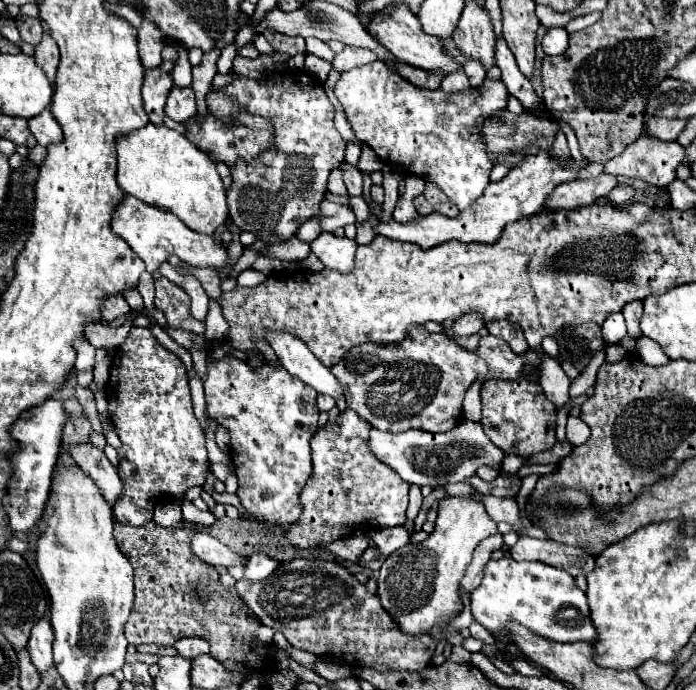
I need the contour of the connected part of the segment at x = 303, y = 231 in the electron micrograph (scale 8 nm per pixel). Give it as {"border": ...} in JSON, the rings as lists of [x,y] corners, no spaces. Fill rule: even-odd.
{"border":[[[316,215],[316,217],[312,217],[308,223],[304,223],[304,225],[298,229],[296,235],[298,235],[302,241],[308,241],[308,243],[310,243],[314,237],[320,235],[320,231],[322,231],[322,229],[320,229],[320,215]]]}

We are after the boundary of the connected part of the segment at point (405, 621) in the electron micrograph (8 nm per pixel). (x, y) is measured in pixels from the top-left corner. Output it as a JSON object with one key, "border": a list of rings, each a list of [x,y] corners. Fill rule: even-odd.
{"border":[[[448,497],[438,507],[432,535],[422,543],[408,543],[394,551],[380,567],[378,597],[388,615],[408,637],[428,633],[440,621],[448,621],[462,611],[460,581],[472,563],[476,545],[488,535],[498,533],[496,523],[480,503],[470,497]]]}

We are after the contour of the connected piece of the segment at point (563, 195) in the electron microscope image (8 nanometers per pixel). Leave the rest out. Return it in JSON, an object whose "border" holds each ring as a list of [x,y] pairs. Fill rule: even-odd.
{"border":[[[602,173],[594,179],[576,179],[570,183],[562,183],[548,197],[546,209],[572,209],[578,205],[590,205],[596,199],[608,195],[616,187],[616,177]]]}

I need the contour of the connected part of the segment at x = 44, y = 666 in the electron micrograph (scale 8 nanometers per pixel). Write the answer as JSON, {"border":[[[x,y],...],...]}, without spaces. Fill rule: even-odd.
{"border":[[[44,617],[32,627],[32,635],[30,635],[30,641],[28,641],[28,653],[30,653],[32,663],[36,665],[38,673],[46,673],[54,665],[54,661],[52,661],[52,641],[54,641],[54,633],[52,633],[50,621]]]}

